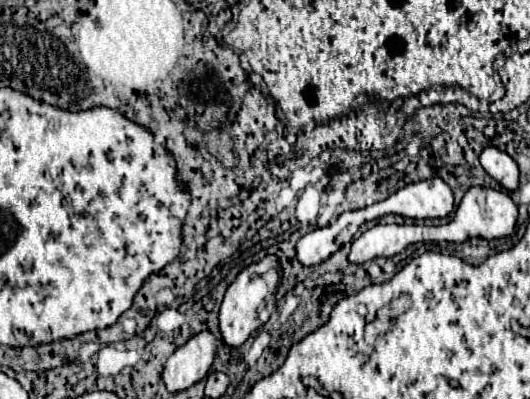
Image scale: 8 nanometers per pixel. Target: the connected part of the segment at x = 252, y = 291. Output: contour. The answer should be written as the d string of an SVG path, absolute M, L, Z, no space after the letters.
M266 256L264 260L260 260L258 264L252 264L248 266L244 272L238 274L238 278L228 286L226 290L226 296L224 296L224 302L220 306L220 332L222 332L222 338L224 338L224 344L230 346L230 348L240 348L252 332L260 330L270 314L272 314L272 308L264 308L262 312L258 312L256 308L264 302L264 298L268 296L268 288L266 288L266 282L264 282L264 274L270 270L270 268L276 268L276 258L274 256Z

